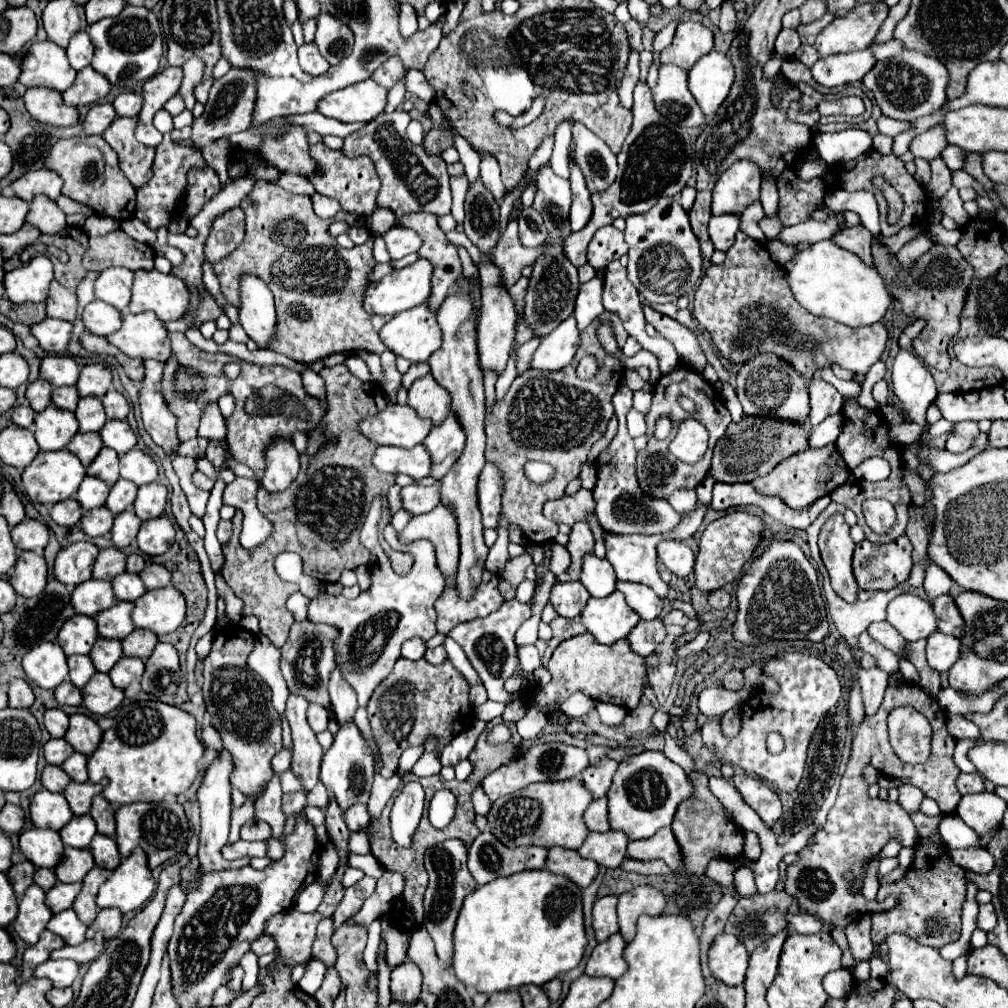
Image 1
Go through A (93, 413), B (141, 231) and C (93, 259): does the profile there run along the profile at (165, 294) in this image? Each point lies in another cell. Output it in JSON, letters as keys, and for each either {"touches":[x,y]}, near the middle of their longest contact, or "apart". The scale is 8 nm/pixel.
{"A":"apart","B":"apart","C":{"touches":[143,269]}}

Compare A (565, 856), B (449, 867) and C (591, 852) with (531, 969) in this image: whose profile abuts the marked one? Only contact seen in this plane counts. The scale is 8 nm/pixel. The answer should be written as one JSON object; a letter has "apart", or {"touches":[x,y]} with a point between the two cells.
{"A":{"touches":[565,876]},"B":{"touches":[455,923]},"C":"apart"}

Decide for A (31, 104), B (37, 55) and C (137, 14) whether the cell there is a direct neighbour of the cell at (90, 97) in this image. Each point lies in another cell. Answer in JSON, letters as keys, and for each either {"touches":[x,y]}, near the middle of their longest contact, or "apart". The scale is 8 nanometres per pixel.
{"A":{"touches":[66,103]},"B":{"touches":[72,83]},"C":{"touches":[101,74]}}

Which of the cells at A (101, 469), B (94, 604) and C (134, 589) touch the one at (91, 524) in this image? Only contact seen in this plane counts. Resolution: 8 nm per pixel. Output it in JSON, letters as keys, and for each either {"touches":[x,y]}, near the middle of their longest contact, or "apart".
{"A":"apart","B":"apart","C":"apart"}

